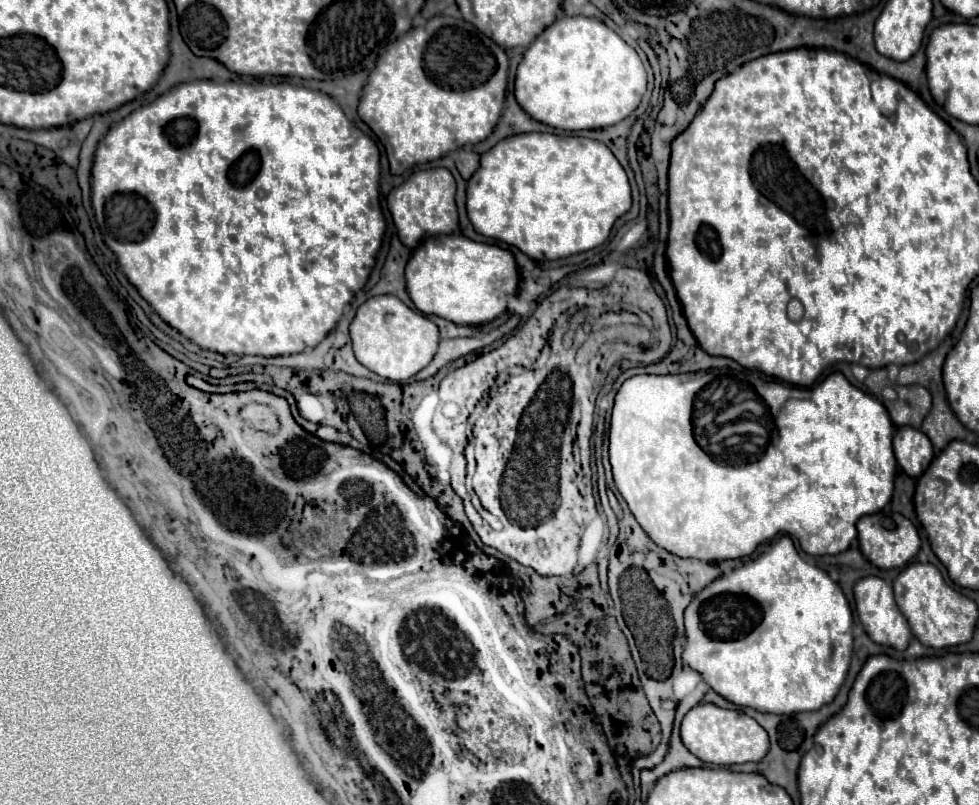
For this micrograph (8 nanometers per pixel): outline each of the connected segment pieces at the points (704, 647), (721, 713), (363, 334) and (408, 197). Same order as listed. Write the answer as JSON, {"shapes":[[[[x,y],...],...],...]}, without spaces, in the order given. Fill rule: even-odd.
{"shapes":[[[[788,535],[774,541],[768,553],[762,553],[758,559],[746,563],[740,569],[734,569],[730,575],[718,577],[708,587],[698,591],[694,595],[692,603],[686,607],[684,619],[686,619],[686,637],[688,637],[688,645],[684,647],[684,653],[682,653],[684,663],[690,665],[692,669],[696,669],[716,693],[720,693],[728,701],[732,701],[736,705],[742,705],[742,707],[754,707],[758,711],[778,713],[778,715],[782,715],[782,713],[790,715],[790,713],[798,713],[798,711],[816,711],[816,709],[820,709],[822,705],[830,703],[836,697],[840,685],[846,679],[848,667],[850,667],[850,657],[852,657],[852,611],[850,611],[850,605],[848,605],[840,585],[834,583],[828,577],[826,571],[806,563],[798,555],[798,551],[796,551],[796,547],[794,547],[794,543]]],[[[700,703],[692,707],[682,721],[680,735],[682,735],[682,743],[688,747],[690,753],[714,765],[760,761],[770,747],[768,733],[764,733],[764,727],[756,719],[736,709],[722,709],[714,703]]],[[[380,295],[362,303],[350,325],[350,339],[356,359],[366,369],[396,383],[406,383],[412,375],[424,369],[432,361],[440,343],[438,327],[422,313],[406,307],[394,295]]],[[[444,167],[416,171],[406,183],[390,191],[388,209],[398,229],[398,237],[408,249],[416,249],[424,237],[454,233],[458,229],[458,211],[454,193],[456,193],[456,181],[452,173]]]]}

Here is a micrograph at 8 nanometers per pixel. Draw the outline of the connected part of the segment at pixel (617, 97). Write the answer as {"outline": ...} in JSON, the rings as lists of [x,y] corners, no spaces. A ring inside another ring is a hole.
{"outline":[[[560,17],[554,25],[544,29],[540,37],[526,49],[522,63],[516,71],[516,99],[524,111],[562,131],[602,129],[626,119],[646,93],[646,71],[638,53],[622,41],[610,27],[592,17]]]}

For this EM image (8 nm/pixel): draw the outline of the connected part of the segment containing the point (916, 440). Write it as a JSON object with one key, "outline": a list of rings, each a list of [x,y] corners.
{"outline":[[[898,427],[894,437],[896,461],[910,477],[920,477],[934,457],[930,439],[916,427]]]}

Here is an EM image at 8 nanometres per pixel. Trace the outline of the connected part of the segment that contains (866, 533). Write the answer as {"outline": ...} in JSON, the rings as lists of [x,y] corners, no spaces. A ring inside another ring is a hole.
{"outline":[[[880,511],[868,517],[862,517],[858,521],[858,541],[860,541],[860,551],[864,557],[874,563],[880,569],[900,569],[908,565],[918,549],[920,549],[920,537],[916,527],[912,525],[910,519],[906,519],[900,513],[890,513],[890,511]]]}

